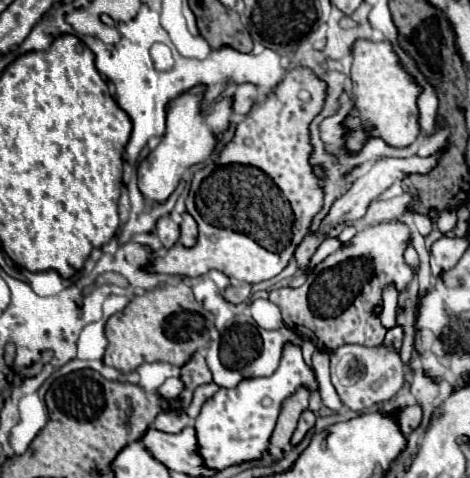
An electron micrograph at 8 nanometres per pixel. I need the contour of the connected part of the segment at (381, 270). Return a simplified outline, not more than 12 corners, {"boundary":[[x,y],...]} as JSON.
{"boundary":[[383,222],[269,300],[321,350],[379,346],[411,230]]}

